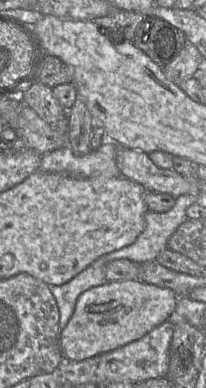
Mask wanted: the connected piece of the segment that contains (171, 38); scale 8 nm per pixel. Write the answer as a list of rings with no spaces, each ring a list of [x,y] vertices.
[[[145,16],[133,40],[133,44],[161,68],[169,65],[187,42],[183,31],[155,16]]]

